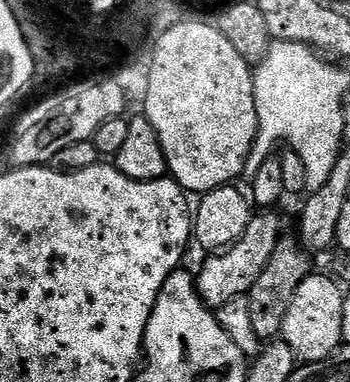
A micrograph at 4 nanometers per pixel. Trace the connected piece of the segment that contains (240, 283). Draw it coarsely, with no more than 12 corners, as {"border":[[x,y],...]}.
{"border":[[258,212],[234,245],[206,256],[197,293],[215,311],[244,297],[283,236]]}

